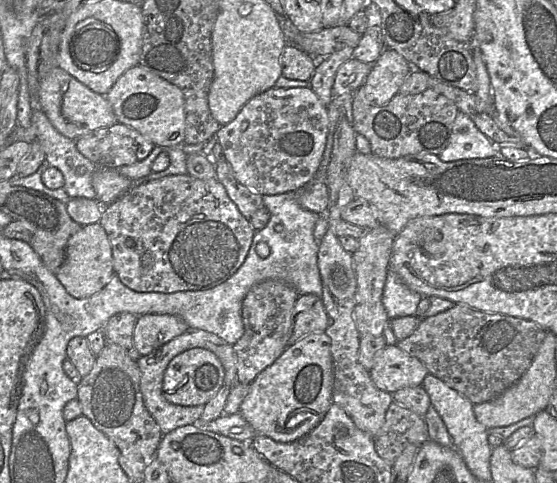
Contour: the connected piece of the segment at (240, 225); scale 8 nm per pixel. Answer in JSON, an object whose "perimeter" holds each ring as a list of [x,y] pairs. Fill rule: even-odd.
{"perimeter":[[[189,174],[134,182],[127,193],[104,207],[99,223],[112,247],[114,272],[136,292],[214,288],[242,266],[256,232],[216,177],[201,180]],[[128,238],[135,240],[134,247],[126,246]],[[144,253],[152,254],[152,266],[143,265]]]}

